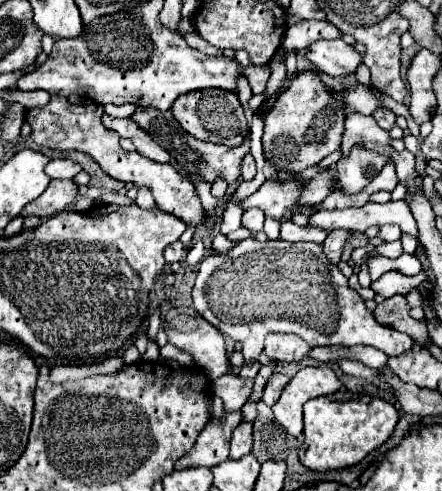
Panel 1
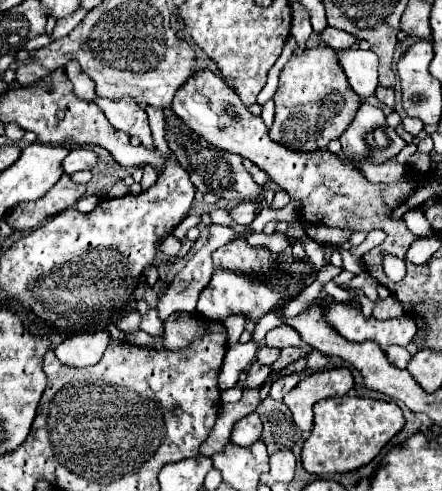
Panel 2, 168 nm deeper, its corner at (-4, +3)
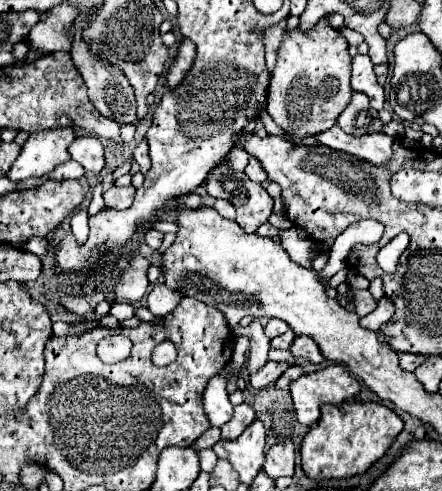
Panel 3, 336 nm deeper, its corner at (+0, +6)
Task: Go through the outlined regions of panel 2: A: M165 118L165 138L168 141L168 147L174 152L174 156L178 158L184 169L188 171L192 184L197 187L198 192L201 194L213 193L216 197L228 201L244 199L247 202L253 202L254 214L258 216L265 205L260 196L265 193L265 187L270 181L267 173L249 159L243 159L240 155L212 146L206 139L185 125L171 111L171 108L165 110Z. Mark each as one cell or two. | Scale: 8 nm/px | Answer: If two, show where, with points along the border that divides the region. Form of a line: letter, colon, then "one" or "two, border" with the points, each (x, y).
A: two, border (243, 159), (241, 163), (250, 177), (264, 188)

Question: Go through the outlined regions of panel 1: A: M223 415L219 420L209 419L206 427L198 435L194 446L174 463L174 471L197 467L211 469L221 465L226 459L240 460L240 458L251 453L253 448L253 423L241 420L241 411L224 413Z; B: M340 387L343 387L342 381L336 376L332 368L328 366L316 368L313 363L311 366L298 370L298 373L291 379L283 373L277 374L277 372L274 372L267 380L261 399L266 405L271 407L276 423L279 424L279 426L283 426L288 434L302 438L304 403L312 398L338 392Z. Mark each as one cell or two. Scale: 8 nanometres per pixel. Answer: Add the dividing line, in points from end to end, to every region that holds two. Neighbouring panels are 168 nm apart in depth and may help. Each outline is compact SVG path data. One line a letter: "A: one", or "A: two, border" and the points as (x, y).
A: two, border (242, 420), (230, 436), (229, 458)
B: two, border (291, 379), (281, 389), (277, 400), (270, 406)

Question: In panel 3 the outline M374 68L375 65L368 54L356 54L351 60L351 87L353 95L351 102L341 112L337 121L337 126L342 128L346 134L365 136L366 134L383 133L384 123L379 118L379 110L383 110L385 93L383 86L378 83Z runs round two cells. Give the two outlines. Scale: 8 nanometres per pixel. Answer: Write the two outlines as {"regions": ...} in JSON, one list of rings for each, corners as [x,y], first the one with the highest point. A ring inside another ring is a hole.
{"regions":[[[[356,54],[351,60],[351,87],[353,93],[363,93],[368,96],[370,107],[377,111],[383,110],[385,93],[378,83],[375,65],[368,54]]],[[[353,93],[351,102],[338,117],[337,126],[353,136],[383,133],[384,130],[379,111],[370,107],[369,98],[363,93]]]]}

